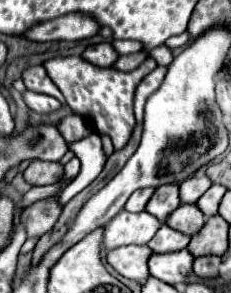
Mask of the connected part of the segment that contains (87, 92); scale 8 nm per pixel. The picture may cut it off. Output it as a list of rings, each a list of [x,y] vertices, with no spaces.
[[[55,57],[49,59],[43,67],[47,69],[49,77],[59,87],[59,91],[63,91],[63,97],[67,105],[73,109],[73,113],[87,119],[99,135],[109,135],[115,149],[125,147],[135,127],[133,93],[141,79],[157,67],[157,63],[151,57],[147,57],[147,61],[143,61],[135,71],[129,73],[117,71],[113,67],[111,69],[95,67],[87,63],[83,57]]]

